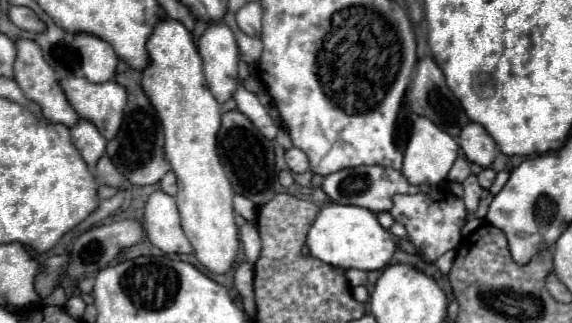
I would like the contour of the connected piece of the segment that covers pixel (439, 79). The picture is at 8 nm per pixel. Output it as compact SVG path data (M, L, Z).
M424 57L418 61L418 67L416 67L416 75L412 79L412 87L408 89L406 93L406 101L410 105L410 109L420 115L420 117L426 117L430 119L434 125L442 127L442 131L446 131L448 135L452 135L454 139L460 135L462 127L466 127L468 117L466 113L462 111L462 105L458 103L458 99L454 97L454 93L446 87L446 81L444 81L444 75L440 71L440 67L434 63L432 57Z

